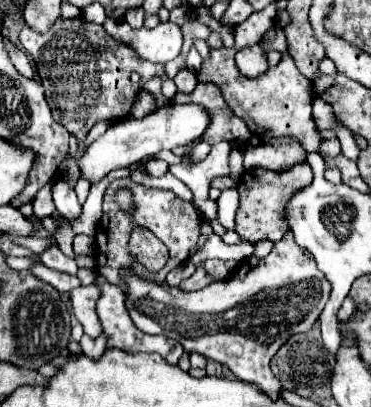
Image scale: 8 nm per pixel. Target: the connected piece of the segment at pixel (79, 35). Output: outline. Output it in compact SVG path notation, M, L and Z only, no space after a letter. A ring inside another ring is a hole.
M61 18L47 34L37 34L25 26L19 38L23 50L37 66L53 120L77 140L83 140L97 122L125 120L131 112L137 92L141 92L147 80L169 80L163 64L143 64L143 60L139 60L131 48L123 48L123 44L115 42L103 26L85 22L83 18ZM131 72L141 74L137 84L127 82Z

